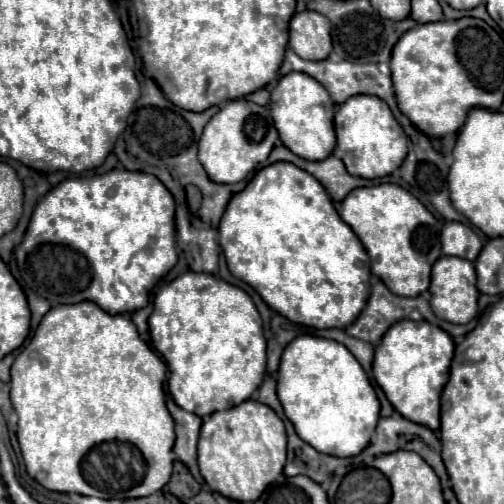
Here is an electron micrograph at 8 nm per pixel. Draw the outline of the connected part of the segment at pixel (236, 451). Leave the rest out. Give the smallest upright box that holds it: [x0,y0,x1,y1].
[198,400,286,502]

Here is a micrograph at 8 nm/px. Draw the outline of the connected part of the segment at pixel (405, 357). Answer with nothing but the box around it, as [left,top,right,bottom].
[374,320,454,428]

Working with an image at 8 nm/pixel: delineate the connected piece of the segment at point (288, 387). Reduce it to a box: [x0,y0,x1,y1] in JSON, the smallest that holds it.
[278,336,380,458]

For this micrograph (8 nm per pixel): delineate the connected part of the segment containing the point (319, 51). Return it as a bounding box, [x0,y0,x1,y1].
[290,10,332,60]

